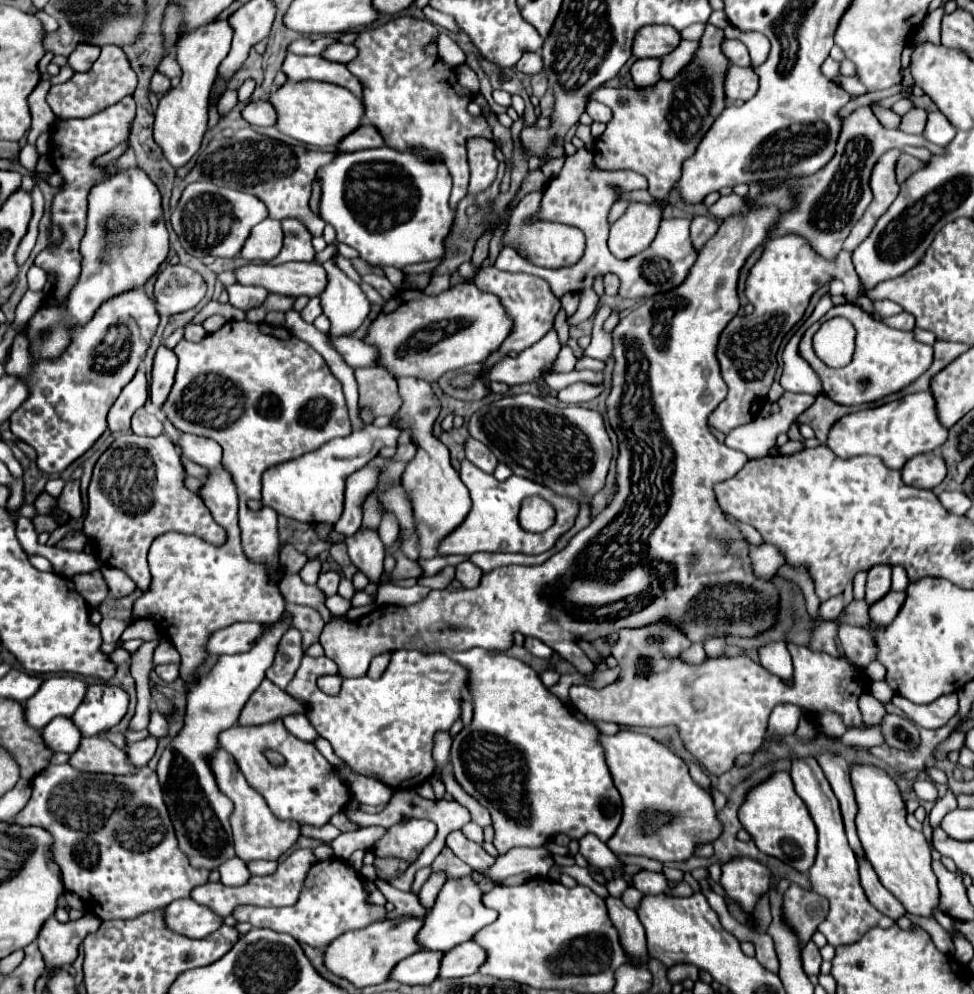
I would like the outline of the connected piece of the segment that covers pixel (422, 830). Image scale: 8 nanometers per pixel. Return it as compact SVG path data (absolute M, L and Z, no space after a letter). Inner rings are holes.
M409 819L387 829L387 833L373 845L377 857L399 857L413 863L419 853L435 839L437 827L429 819Z

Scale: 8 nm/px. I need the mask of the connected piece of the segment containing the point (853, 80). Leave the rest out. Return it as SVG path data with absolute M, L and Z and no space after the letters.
M839 74L833 82L850 95L863 95L868 93L867 89L863 84L859 82L856 77L847 77L842 74Z

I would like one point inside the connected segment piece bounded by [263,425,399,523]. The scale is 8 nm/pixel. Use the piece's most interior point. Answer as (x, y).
(310, 488)

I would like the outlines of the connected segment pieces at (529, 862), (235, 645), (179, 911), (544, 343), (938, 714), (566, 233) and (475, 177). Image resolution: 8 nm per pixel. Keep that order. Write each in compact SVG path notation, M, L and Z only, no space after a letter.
M515 847L505 855L499 855L495 863L483 873L491 883L503 883L511 875L529 873L533 877L547 877L549 867L553 865L551 855L545 847Z
M233 623L231 627L211 633L205 651L211 657L219 657L223 653L233 655L233 653L249 651L249 647L261 635L261 631L263 631L261 623Z
M179 899L171 903L171 907L163 909L163 917L165 917L165 925L171 931L191 939L203 939L209 933L217 931L223 923L219 915L215 915L203 905L193 903L191 899Z
M551 329L541 341L521 351L517 357L505 357L503 361L487 369L487 379L503 381L507 385L539 381L543 379L543 375L551 373L551 367L559 351L561 351L561 341L557 337L557 331Z
M957 693L943 695L943 697L939 697L939 699L935 699L933 703L927 703L927 705L911 703L909 699L899 697L899 695L893 697L893 705L897 705L915 725L925 727L925 729L943 727L958 712L958 702Z
M533 191L529 195L525 195L521 199L521 203L515 207L507 231L503 233L503 245L515 245L517 251L521 255L525 255L525 259L529 263L535 263L537 267L547 267L547 269L557 269L557 267L565 267L565 265L575 265L585 251L585 239L583 233L577 227L571 225L561 225L561 223L525 223L527 217L531 217L533 213L537 213L539 209L539 201L541 201L541 193Z
M471 137L467 141L469 151L469 169L471 169L471 181L469 181L469 195L477 195L485 191L497 177L499 161L493 157L495 143L489 139Z

